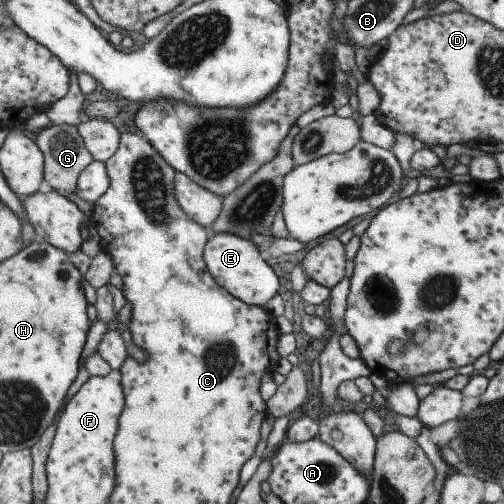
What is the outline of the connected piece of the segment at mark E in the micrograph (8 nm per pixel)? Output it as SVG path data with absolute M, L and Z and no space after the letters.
M215 234L207 247L207 264L211 274L233 296L252 306L266 307L274 296L283 292L283 281L273 264L266 262L260 254L260 248L248 238L235 234Z

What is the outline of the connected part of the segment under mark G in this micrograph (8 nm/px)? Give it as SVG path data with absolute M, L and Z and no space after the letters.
M62 124L44 128L38 133L37 144L43 149L47 157L47 182L50 183L55 190L62 192L64 196L77 194L80 178L83 176L83 173L96 162L96 158L84 142L84 136L79 126Z

